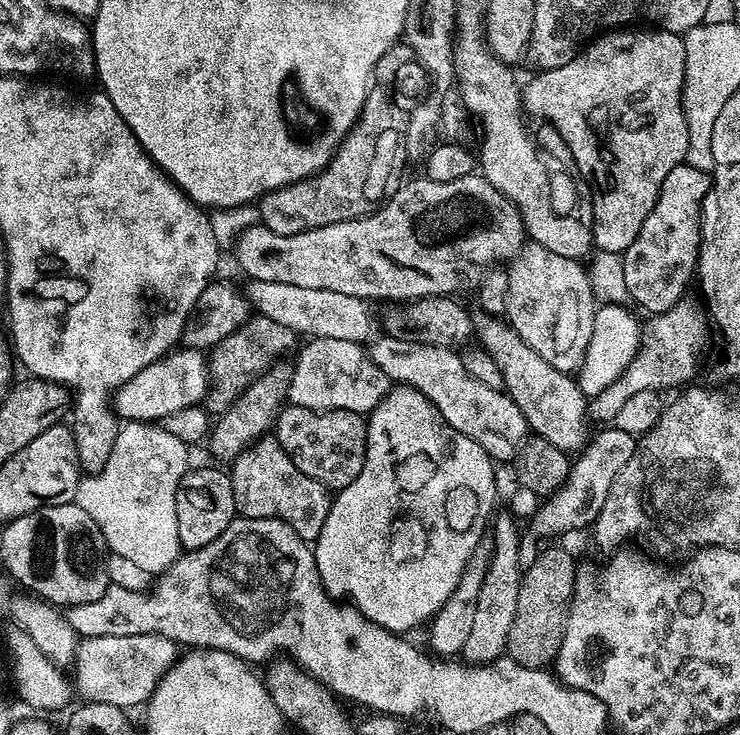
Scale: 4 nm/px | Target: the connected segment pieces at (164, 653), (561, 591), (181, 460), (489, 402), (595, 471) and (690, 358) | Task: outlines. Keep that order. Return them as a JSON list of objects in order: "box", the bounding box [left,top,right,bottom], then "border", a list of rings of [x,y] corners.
[{"box":[76,634,178,710],"border":[[[138,634],[126,638],[92,636],[79,641],[76,650],[76,688],[85,701],[133,710],[147,705],[162,678],[178,659],[178,645],[165,636]]]},{"box":[506,548,574,669],"border":[[[548,548],[532,565],[523,569],[518,590],[518,610],[514,610],[514,622],[510,622],[510,634],[506,654],[514,662],[527,668],[547,669],[555,661],[562,634],[564,618],[572,594],[574,563],[568,552],[560,548]]]},{"box":[75,420,189,574],"border":[[[134,420],[125,423],[114,442],[114,450],[110,453],[105,468],[98,473],[85,475],[76,487],[75,504],[82,506],[94,522],[98,522],[98,530],[102,530],[102,538],[108,544],[108,551],[114,555],[122,555],[133,561],[140,569],[153,574],[162,574],[182,555],[178,538],[178,518],[176,517],[176,495],[185,472],[189,471],[189,445],[182,443],[174,434],[170,434],[159,423]]]},{"box":[370,334,530,461],"border":[[[389,334],[370,348],[375,362],[391,383],[418,390],[439,411],[443,420],[458,433],[466,434],[486,450],[493,461],[513,461],[526,445],[530,429],[517,404],[507,393],[478,382],[463,364],[462,356],[446,347],[430,346]]]},{"box":[531,426,638,536],"border":[[[608,426],[608,428],[589,439],[583,450],[577,455],[578,460],[574,460],[570,467],[570,473],[559,489],[550,496],[539,508],[536,519],[531,521],[533,530],[540,536],[552,536],[554,534],[564,534],[574,530],[580,530],[588,525],[593,525],[598,514],[602,510],[602,505],[606,502],[606,497],[613,485],[614,478],[617,477],[619,470],[626,466],[626,462],[633,457],[638,447],[637,439],[626,434],[620,428]]]},{"box":[590,298,710,421],"border":[[[685,298],[670,310],[655,313],[649,319],[652,321],[643,325],[640,348],[630,362],[630,366],[613,384],[606,386],[606,390],[591,397],[590,416],[593,421],[615,421],[620,407],[634,394],[660,392],[665,390],[664,388],[679,389],[695,381],[692,379],[696,376],[696,359],[703,354],[704,347],[708,344],[710,320],[702,311],[701,305],[691,304],[690,300]]]}]

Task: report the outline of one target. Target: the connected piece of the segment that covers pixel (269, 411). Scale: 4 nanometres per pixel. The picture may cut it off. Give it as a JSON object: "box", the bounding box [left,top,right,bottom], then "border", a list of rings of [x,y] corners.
{"box":[206,362,291,462],"border":[[[277,362],[268,368],[227,410],[219,413],[206,440],[209,450],[218,459],[231,462],[243,452],[248,451],[259,440],[265,439],[273,431],[280,409],[285,407],[291,381],[291,363]]]}

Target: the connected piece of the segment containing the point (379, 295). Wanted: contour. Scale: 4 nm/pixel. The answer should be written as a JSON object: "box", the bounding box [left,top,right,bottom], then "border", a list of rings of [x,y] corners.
{"box":[234,174,526,302],"border":[[[473,174],[466,178],[458,178],[454,182],[434,182],[427,178],[420,180],[409,179],[401,183],[387,197],[383,206],[377,207],[376,211],[369,212],[366,216],[361,216],[359,220],[347,220],[338,222],[330,226],[318,226],[314,230],[306,230],[302,234],[274,234],[274,230],[265,228],[263,224],[256,222],[239,233],[239,239],[234,246],[234,253],[240,262],[240,268],[245,272],[245,277],[262,282],[284,282],[289,286],[306,286],[313,290],[338,290],[338,294],[350,294],[359,300],[377,302],[376,300],[396,300],[392,302],[415,302],[423,296],[452,296],[460,294],[456,292],[468,292],[479,289],[485,276],[493,271],[497,266],[504,266],[517,256],[526,243],[526,233],[524,223],[520,217],[520,210],[507,200],[486,178],[479,174]]]}

